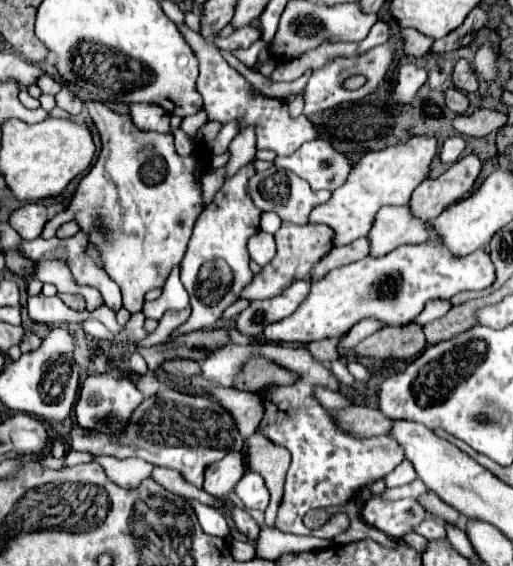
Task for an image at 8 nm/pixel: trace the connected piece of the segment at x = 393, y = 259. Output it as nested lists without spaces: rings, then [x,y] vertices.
[[[439,238],[423,244],[403,244],[393,252],[373,258],[367,256],[355,264],[331,270],[323,280],[311,286],[309,296],[291,316],[267,324],[267,336],[287,336],[287,342],[311,342],[329,336],[347,334],[361,318],[373,316],[389,326],[409,324],[431,298],[451,298],[463,290],[483,290],[495,280],[495,268],[485,250],[469,256],[453,256]]]

